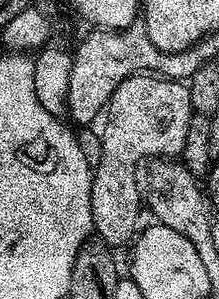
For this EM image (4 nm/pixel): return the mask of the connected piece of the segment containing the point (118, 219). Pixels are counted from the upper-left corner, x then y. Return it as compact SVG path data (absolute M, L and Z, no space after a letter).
M143 72L123 79L119 87L115 87L103 117L105 134L101 137L101 166L93 169L91 183L93 233L106 246L118 247L117 245L125 244L128 246L134 240L139 229L137 220L141 217L141 209L143 213L143 189L139 184L139 173L137 177L137 164L145 160L148 162L150 159L173 159L181 154L183 143L187 143L187 127L191 123L193 114L189 86L184 80Z

